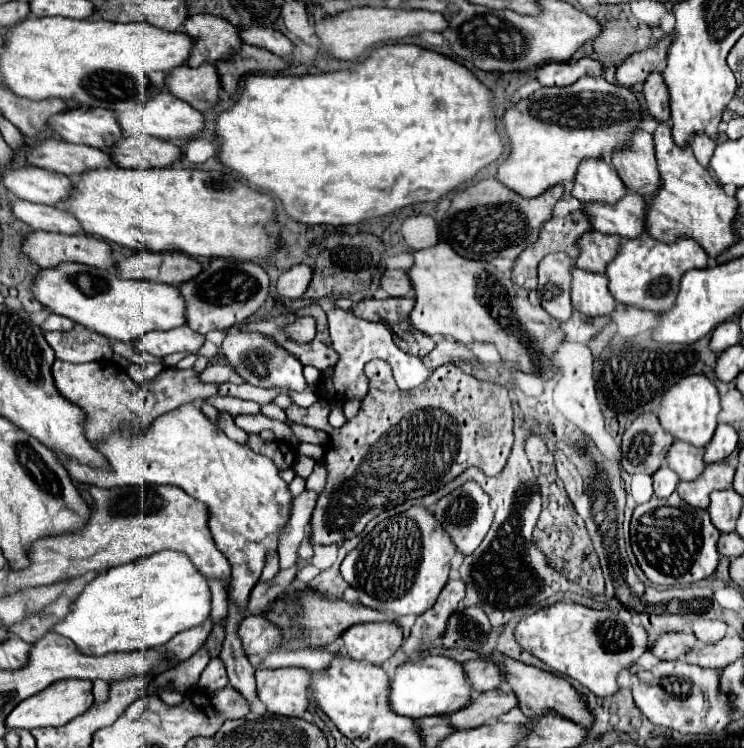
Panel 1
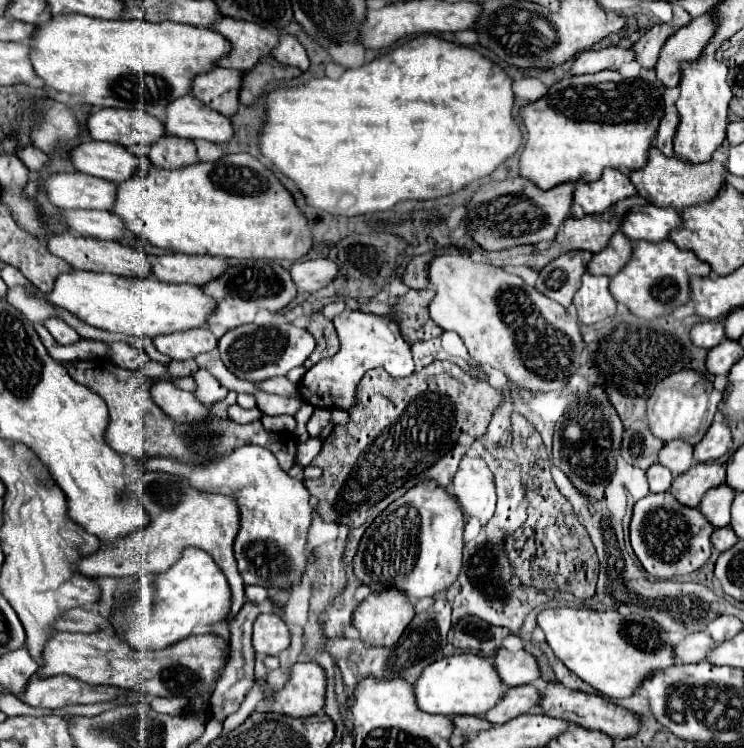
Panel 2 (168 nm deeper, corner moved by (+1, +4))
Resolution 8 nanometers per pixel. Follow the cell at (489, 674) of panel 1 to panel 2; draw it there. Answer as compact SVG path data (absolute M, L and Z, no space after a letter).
M501 648L495 656L493 662L497 666L499 676L503 678L503 682L513 688L513 686L523 686L523 684L531 684L535 680L541 678L541 670L539 664L535 660L533 654L529 654L527 650L517 650L517 652L509 652L505 648Z

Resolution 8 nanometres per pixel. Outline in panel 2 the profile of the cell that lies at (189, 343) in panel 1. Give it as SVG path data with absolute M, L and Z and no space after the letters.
M207 328L175 332L153 338L155 348L171 360L191 360L203 352L217 348L217 338Z

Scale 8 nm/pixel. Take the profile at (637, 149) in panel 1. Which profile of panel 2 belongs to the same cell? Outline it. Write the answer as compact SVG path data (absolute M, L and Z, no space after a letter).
M651 148L647 166L631 172L631 182L639 190L639 196L649 200L651 204L657 204L661 208L675 208L681 212L683 208L715 200L721 188L727 184L727 176L727 168L719 162L711 160L703 164L689 164L679 158L665 158L657 148Z

